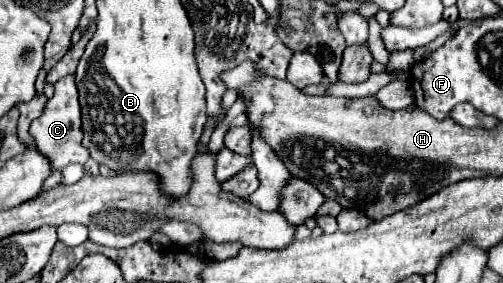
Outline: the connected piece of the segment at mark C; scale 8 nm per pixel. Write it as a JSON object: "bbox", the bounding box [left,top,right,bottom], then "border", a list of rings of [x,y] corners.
{"bbox":[29,75,89,171],"border":[[[67,75],[55,83],[55,95],[47,101],[41,117],[31,123],[29,133],[35,139],[35,147],[39,149],[39,153],[45,153],[45,157],[49,157],[53,171],[55,169],[61,171],[65,165],[71,165],[71,163],[83,165],[89,159],[89,149],[81,145],[81,137],[83,137],[81,107],[79,107],[79,95],[77,95],[73,75]]]}

